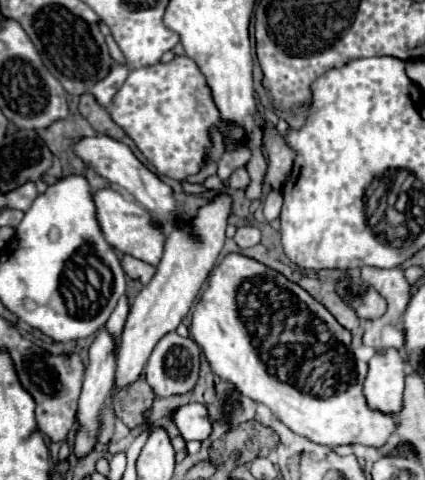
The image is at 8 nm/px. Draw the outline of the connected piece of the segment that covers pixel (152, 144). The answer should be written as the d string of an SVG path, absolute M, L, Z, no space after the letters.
M175 57L171 63L157 63L151 67L133 69L113 99L111 119L133 139L133 143L147 157L147 161L153 163L155 167L153 169L157 175L171 177L177 181L186 180L189 175L201 169L203 157L211 147L211 141L207 135L209 127L215 125L223 135L227 129L227 125L221 121L219 111L211 99L205 77L201 75L195 61L191 61L189 57Z

